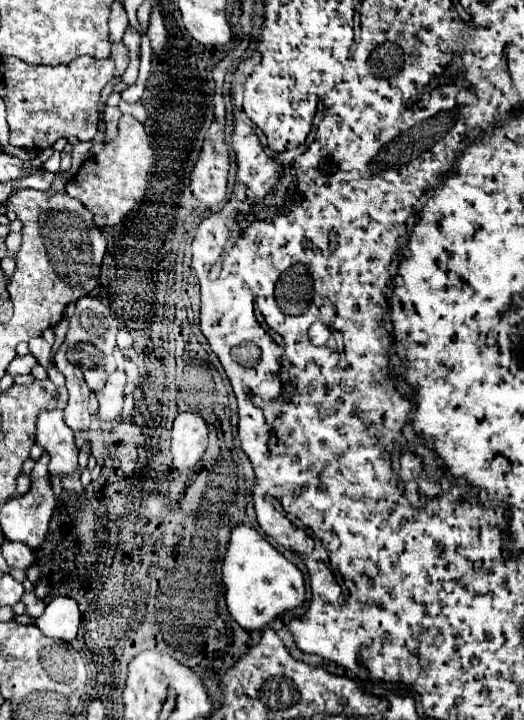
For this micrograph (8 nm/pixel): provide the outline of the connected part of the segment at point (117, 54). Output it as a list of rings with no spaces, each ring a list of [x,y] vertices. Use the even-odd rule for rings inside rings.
[[[123,41],[111,45],[111,59],[113,59],[113,63],[115,63],[115,73],[113,73],[113,77],[121,77],[121,75],[125,73],[127,65],[129,65],[129,49],[125,47]]]

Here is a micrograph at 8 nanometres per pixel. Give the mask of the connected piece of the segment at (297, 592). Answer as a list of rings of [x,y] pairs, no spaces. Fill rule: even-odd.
[[[237,525],[231,529],[231,539],[223,557],[221,577],[223,585],[227,587],[227,609],[231,617],[247,631],[265,627],[283,611],[299,607],[305,601],[303,573],[249,525]]]

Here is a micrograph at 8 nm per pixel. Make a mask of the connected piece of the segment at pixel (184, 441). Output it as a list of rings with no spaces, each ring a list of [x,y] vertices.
[[[179,413],[171,429],[173,469],[187,471],[195,467],[207,449],[207,425],[197,413]]]

